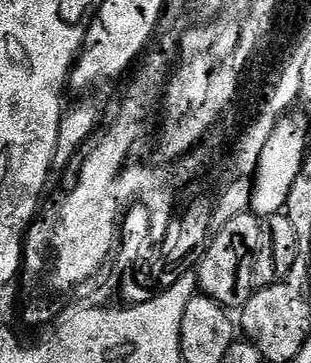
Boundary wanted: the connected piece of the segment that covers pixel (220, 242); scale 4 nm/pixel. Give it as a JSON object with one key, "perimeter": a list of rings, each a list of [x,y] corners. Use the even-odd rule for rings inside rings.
{"perimeter":[[[247,210],[236,217],[223,229],[213,233],[210,245],[198,264],[196,275],[201,295],[210,296],[227,310],[241,309],[248,302],[254,286],[254,251],[260,242],[260,226],[262,220]]]}

